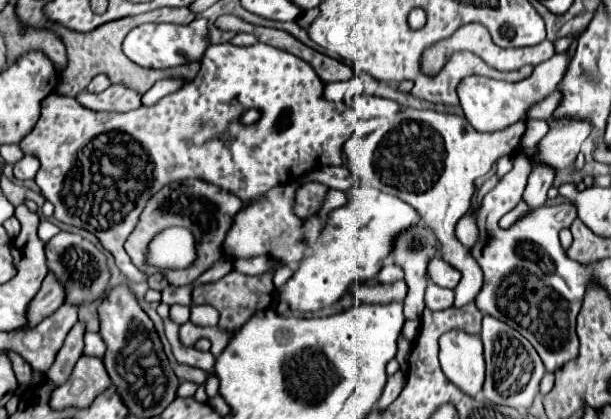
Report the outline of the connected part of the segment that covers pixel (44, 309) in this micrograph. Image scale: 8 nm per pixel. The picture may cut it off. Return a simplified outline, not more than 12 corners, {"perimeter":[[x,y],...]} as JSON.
{"perimeter":[[52,277],[28,305],[26,325],[38,325],[64,303],[64,289]]}

